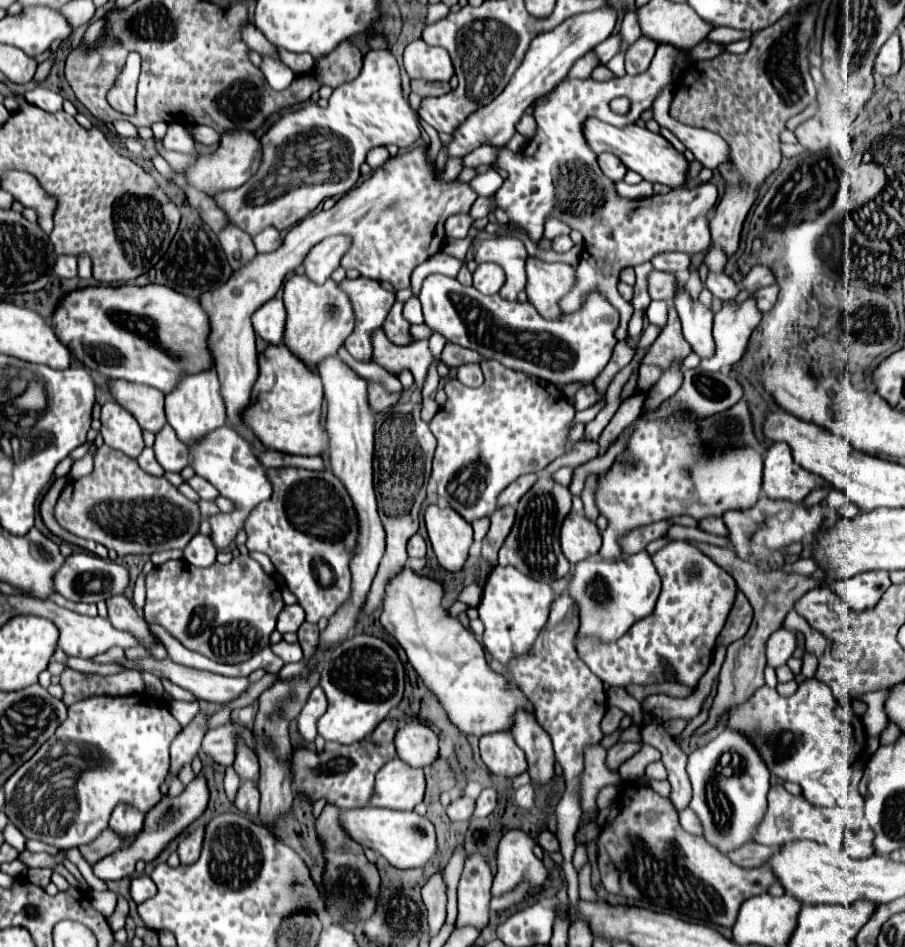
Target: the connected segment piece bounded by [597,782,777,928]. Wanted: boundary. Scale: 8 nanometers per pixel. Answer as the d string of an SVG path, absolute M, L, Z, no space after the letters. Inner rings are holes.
M625 782L619 794L619 814L607 822L597 836L597 866L601 882L611 894L621 894L627 900L647 902L653 906L669 908L675 916L691 922L713 922L715 926L731 928L735 924L737 910L743 900L767 892L767 886L777 882L777 876L769 866L741 868L731 864L727 856L711 848L701 836L689 834L679 826L677 810L671 800L655 794L647 784Z

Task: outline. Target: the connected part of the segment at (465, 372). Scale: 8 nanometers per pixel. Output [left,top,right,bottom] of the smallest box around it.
[457,364,483,388]

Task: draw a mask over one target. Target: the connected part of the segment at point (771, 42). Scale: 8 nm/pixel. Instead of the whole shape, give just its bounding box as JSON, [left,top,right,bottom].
[671,4,817,186]

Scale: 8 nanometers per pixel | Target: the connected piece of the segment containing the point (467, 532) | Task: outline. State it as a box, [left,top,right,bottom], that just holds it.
[425,506,473,572]

